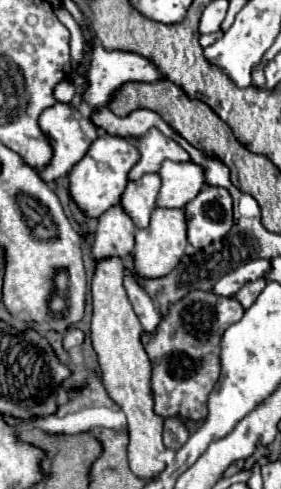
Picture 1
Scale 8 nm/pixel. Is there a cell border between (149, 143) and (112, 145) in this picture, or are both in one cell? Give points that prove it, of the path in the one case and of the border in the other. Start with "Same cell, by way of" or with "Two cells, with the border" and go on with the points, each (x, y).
Two cells, with the border (129, 181), (130, 170), (136, 165), (136, 162), (138, 162), (139, 160), (139, 152), (136, 148), (136, 145), (133, 142)

